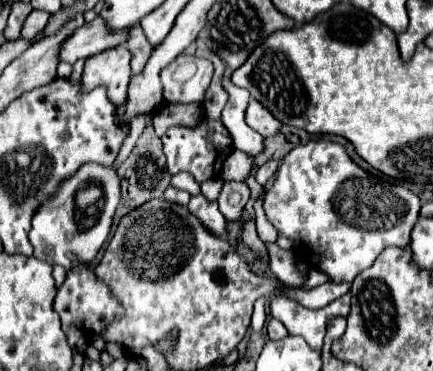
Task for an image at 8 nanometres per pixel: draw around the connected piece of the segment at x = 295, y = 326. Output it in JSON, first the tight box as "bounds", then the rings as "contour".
{"bounds":[271,294,349,350],"contour":[[[349,294],[333,300],[321,310],[309,310],[297,302],[271,302],[271,314],[287,326],[289,334],[303,336],[311,348],[321,350],[327,318],[349,314]]]}

